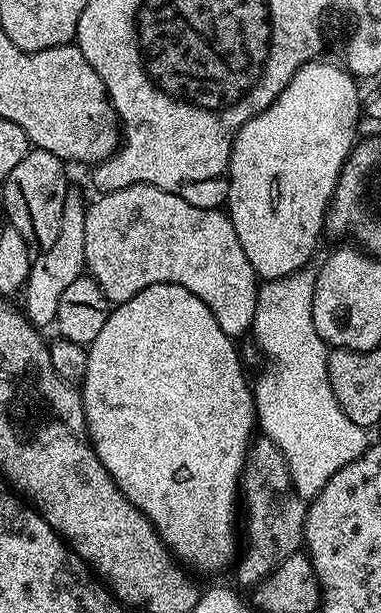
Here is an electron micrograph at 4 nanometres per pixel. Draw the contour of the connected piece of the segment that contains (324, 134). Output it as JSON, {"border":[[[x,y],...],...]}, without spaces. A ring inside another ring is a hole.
{"border":[[[322,61],[305,62],[292,76],[292,80],[284,88],[284,92],[280,92],[277,100],[264,112],[252,116],[252,120],[248,120],[240,127],[232,144],[230,169],[228,171],[230,183],[228,184],[228,196],[226,197],[224,210],[225,213],[230,215],[232,228],[236,228],[236,236],[240,239],[240,248],[244,248],[244,256],[248,256],[248,264],[252,264],[255,274],[262,280],[283,278],[289,274],[297,274],[298,271],[307,269],[311,265],[310,257],[313,256],[314,249],[317,248],[322,234],[324,235],[326,210],[330,207],[330,201],[334,195],[334,189],[338,183],[342,166],[346,163],[346,157],[350,155],[351,150],[355,149],[356,146],[354,133],[358,130],[358,110],[360,114],[360,98],[358,102],[359,83],[356,81],[353,73],[341,65],[338,65],[339,67],[333,66],[330,62]]]}

